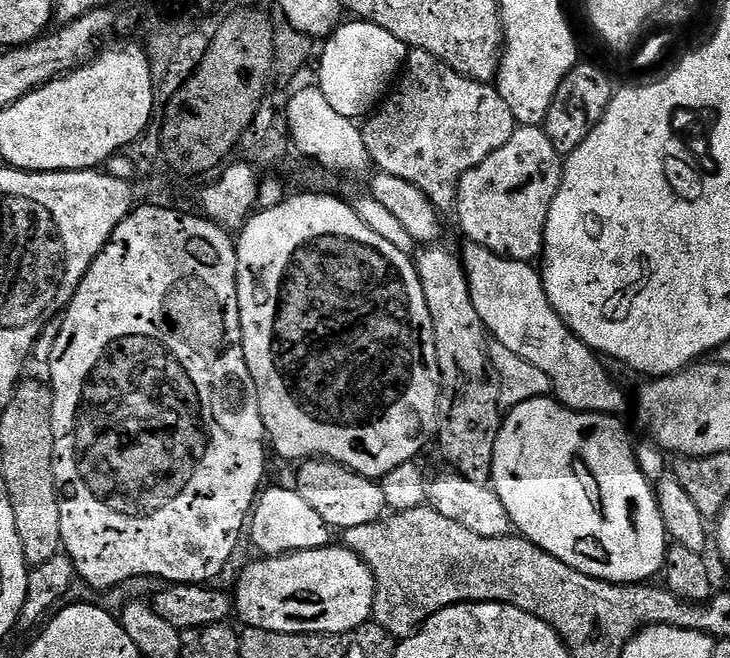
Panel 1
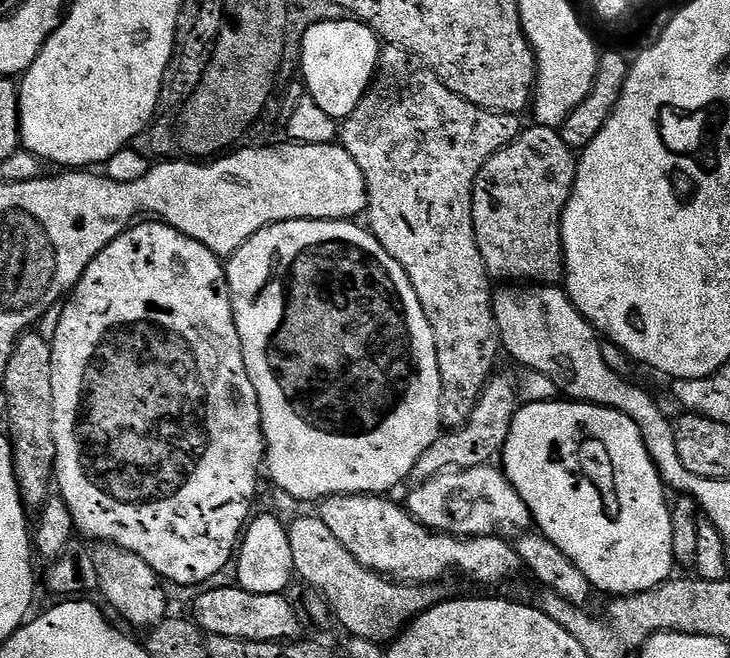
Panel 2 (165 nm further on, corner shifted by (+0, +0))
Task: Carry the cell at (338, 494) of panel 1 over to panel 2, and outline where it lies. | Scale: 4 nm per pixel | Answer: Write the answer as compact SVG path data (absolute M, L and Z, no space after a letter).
M380 494L329 496L328 499L319 501L318 504L319 518L322 522L326 522L330 534L334 534L334 538L338 538L338 542L342 542L342 546L346 546L346 550L350 550L350 554L354 554L354 558L358 558L358 562L362 562L362 566L366 566L371 572L378 572L382 576L406 584L433 584L450 572L469 576L476 582L494 584L522 572L520 555L503 535L463 538L447 536L444 532L434 532L426 525L417 522L410 515L407 507L400 505L399 508L394 501L388 499L392 498L385 498Z

